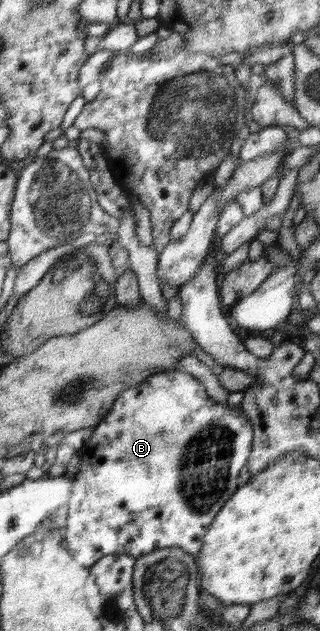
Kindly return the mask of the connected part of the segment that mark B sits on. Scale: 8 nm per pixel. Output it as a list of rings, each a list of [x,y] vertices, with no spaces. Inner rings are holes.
[[[178,368],[171,371],[158,371],[156,374],[148,375],[148,378],[142,383],[124,390],[116,398],[109,414],[96,427],[92,428],[92,435],[83,443],[83,447],[79,451],[80,468],[72,476],[74,478],[72,494],[67,504],[68,520],[66,520],[63,538],[68,544],[67,551],[71,553],[76,563],[91,567],[99,558],[106,555],[124,553],[137,559],[145,554],[150,554],[156,549],[176,546],[182,547],[188,553],[194,555],[194,561],[198,564],[198,551],[202,547],[202,537],[206,535],[206,531],[218,515],[220,508],[224,506],[224,502],[236,492],[236,488],[238,488],[236,480],[249,458],[252,444],[253,429],[243,414],[242,408],[229,406],[226,402],[221,404],[221,402],[211,400],[198,378]]]

